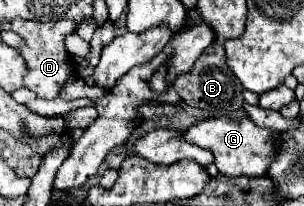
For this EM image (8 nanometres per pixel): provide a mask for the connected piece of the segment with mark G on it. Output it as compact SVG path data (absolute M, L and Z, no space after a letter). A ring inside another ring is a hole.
M210 117L202 119L194 125L190 125L184 133L182 139L186 143L194 143L198 147L204 147L212 151L214 155L214 165L218 167L220 175L226 177L260 177L266 173L268 163L274 161L276 147L278 147L278 135L268 129L256 127L248 117L240 119L230 119L230 117Z

